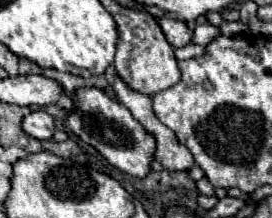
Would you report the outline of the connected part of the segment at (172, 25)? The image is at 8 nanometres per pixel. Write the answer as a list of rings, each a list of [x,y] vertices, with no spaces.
[[[161,16],[157,22],[159,22],[159,26],[161,26],[161,30],[163,30],[165,38],[167,38],[167,42],[169,42],[173,48],[181,48],[181,46],[185,46],[185,44],[191,42],[193,32],[187,28],[185,22],[173,20],[173,18],[169,18],[169,16]]]

